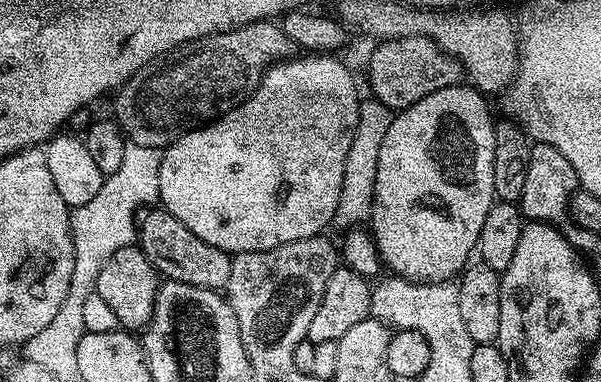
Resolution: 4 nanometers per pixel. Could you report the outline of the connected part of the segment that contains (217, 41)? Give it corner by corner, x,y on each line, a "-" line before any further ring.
274,21
250,22
236,30
210,34
196,42
184,42
166,57
160,56
149,66
143,66
125,85
119,87
115,98
114,121
123,129
128,142
166,148
190,130
222,118
240,106
259,87
265,71
276,63
292,57
297,47
285,36
282,25

